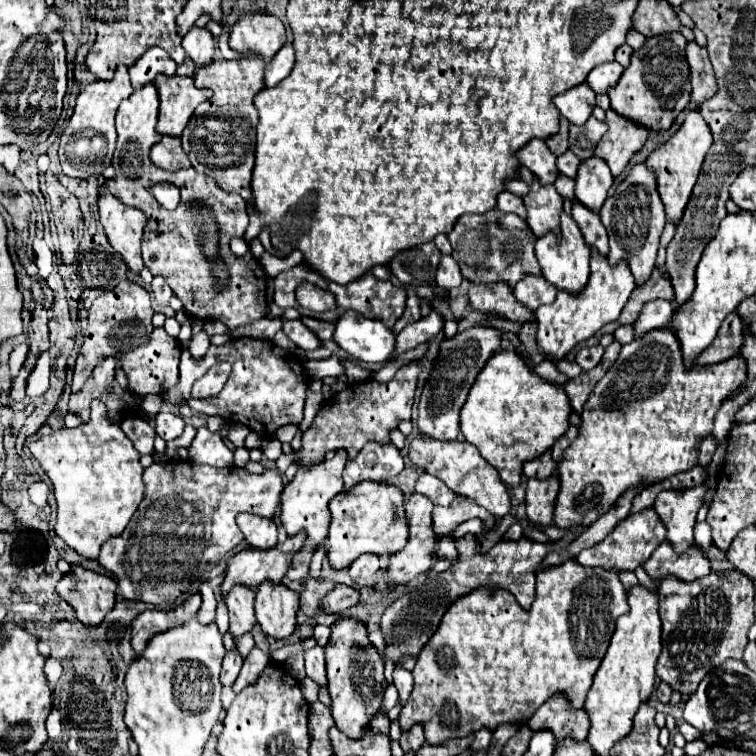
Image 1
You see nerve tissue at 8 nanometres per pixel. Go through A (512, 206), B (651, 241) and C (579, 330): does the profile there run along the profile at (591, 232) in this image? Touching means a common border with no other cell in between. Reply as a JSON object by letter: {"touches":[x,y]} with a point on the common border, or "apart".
{"A":"apart","B":{"touches":[606,232]},"C":{"touches":[599,251]}}

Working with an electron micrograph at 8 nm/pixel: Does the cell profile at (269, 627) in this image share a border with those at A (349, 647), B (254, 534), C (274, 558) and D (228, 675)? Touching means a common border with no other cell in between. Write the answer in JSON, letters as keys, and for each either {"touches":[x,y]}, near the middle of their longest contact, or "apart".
{"A":"apart","B":"apart","C":{"touches":[268,581]},"D":"apart"}

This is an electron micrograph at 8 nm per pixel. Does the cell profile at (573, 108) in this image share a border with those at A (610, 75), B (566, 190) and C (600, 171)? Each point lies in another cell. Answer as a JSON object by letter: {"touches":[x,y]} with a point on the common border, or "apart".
{"A":{"touches":[590,87]},"B":"apart","C":"apart"}

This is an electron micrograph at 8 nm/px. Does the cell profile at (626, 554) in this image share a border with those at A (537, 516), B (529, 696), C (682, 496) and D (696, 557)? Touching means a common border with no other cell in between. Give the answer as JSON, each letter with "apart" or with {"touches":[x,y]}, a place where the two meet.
{"A":"apart","B":{"touches":[593,568]},"C":{"touches":[661,520]},"D":{"touches":[653,551]}}

